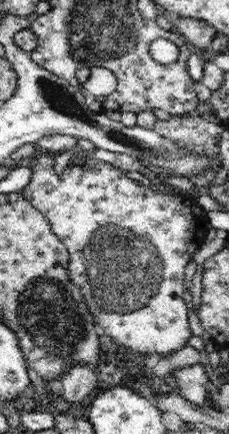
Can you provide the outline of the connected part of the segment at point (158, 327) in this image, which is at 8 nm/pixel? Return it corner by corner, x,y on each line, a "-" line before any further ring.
39,152
34,157
34,170
30,184
25,190
26,197
31,201
33,207
40,211
50,224
52,231
60,238
67,248
70,262
68,264
68,275
71,276
72,283
80,287
80,291
83,293
84,299
87,302
87,306
92,309
89,313
94,317
94,321
99,327
102,325
106,335
110,335
112,339
118,341
118,345
124,345
136,353
144,353
144,355
166,355
166,353
174,353
174,351
180,351
182,347
188,345
188,339
192,337
192,331
190,330
189,318
188,318
188,305
184,300
184,279
186,275
184,273
184,267
188,265
188,262
194,259
198,249
204,243
204,236
211,229
208,222
208,215
206,211
199,205
197,201
183,196
171,196
160,193
159,191
152,191
145,185
140,184
126,176
126,171
117,168
114,164
109,164
102,161
97,161
91,157
86,159
72,159
65,167
64,172
60,175
54,172
55,155

